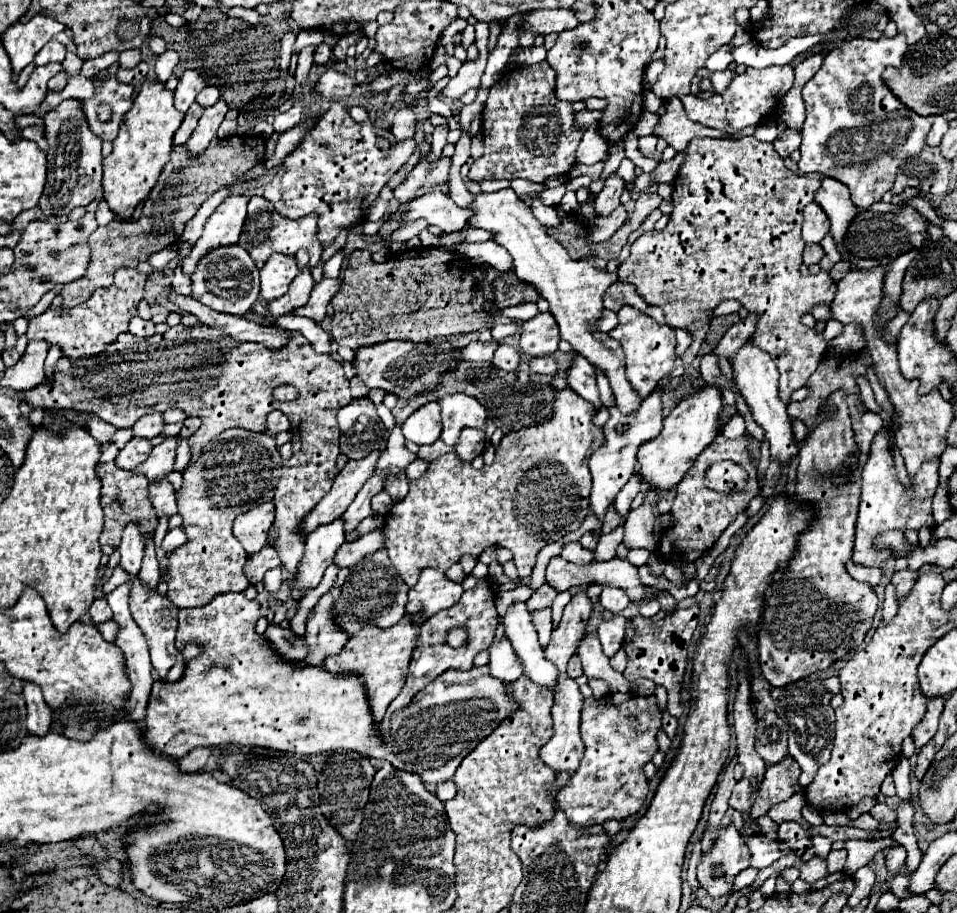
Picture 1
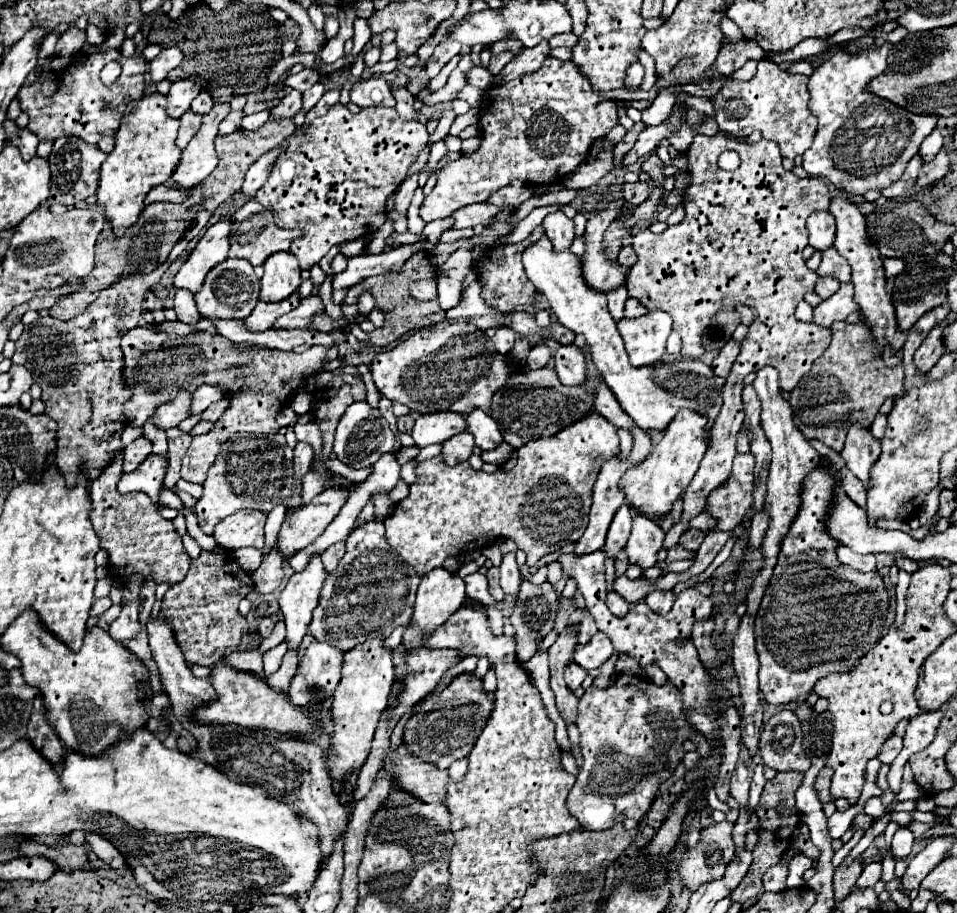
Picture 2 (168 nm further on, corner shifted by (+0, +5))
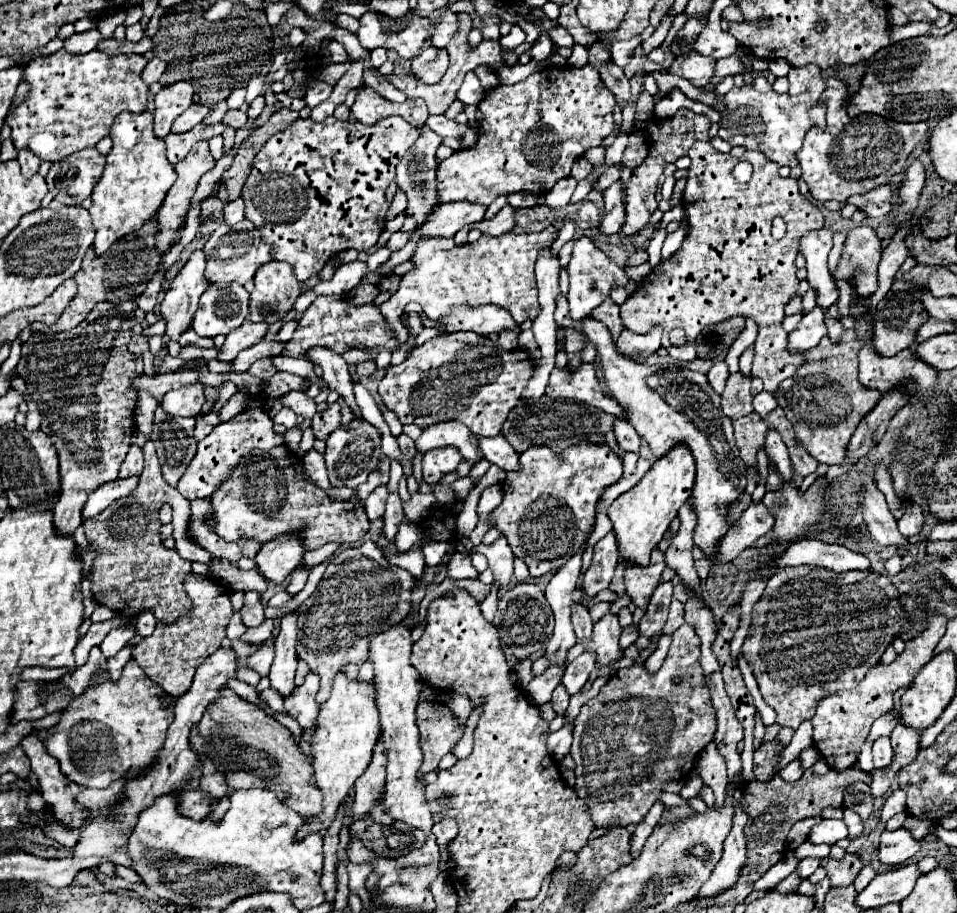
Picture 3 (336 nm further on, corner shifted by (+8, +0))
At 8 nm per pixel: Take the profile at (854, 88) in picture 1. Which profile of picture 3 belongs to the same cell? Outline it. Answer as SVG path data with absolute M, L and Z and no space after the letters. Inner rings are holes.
M829 77L825 85L827 89L821 93L819 101L827 107L827 127L811 127L807 131L803 149L797 153L797 161L813 199L823 203L829 199L847 201L851 195L867 193L889 183L897 173L903 173L909 153L927 135L929 127L927 123L897 123L873 113L849 117L845 109L845 97L849 97L847 83Z

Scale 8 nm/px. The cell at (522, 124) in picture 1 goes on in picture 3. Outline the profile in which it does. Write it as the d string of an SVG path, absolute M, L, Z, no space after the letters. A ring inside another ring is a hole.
M589 65L551 67L515 85L497 85L479 103L483 121L477 127L477 145L439 161L439 203L469 201L491 205L497 195L549 191L559 179L569 177L571 165L579 155L589 147L597 147L613 131L613 107L613 93Z

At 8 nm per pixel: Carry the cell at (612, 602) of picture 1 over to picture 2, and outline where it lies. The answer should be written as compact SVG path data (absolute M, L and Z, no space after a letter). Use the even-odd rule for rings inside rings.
M611 592L607 594L607 608L613 612L613 616L617 618L625 618L625 614L629 612L629 604L617 594L617 592Z

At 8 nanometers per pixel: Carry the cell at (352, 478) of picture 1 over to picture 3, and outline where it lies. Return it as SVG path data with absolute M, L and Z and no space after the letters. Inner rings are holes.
M289 531L285 535L277 535L277 539L263 543L261 551L255 557L255 563L265 579L283 583L285 577L291 575L291 571L301 563L305 541L297 533L299 531Z

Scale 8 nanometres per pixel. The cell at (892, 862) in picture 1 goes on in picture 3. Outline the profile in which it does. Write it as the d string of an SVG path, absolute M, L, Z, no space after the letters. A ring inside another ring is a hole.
M907 829L885 831L879 845L879 861L885 865L899 865L919 851L921 843L911 837Z

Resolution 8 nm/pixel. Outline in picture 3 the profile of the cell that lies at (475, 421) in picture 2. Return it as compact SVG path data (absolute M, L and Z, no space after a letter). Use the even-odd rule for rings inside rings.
M503 435L479 437L479 449L489 463L493 463L505 471L519 469L519 453L513 451L513 447L507 443L507 439Z

